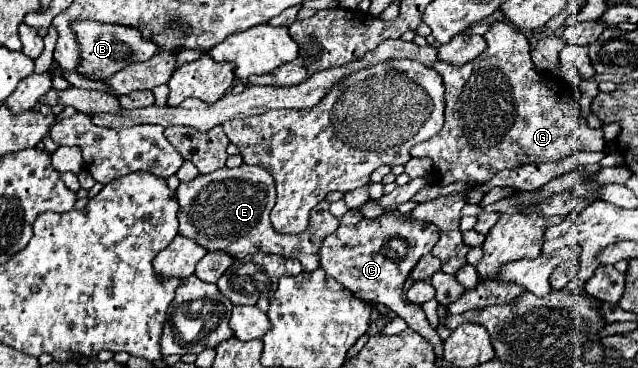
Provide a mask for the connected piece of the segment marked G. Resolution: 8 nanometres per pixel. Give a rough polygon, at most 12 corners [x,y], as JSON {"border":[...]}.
{"border":[[507,22],[445,86],[411,148],[439,186],[605,148],[579,92]]}

